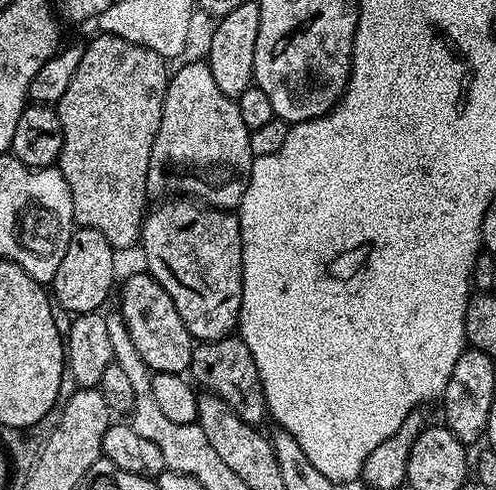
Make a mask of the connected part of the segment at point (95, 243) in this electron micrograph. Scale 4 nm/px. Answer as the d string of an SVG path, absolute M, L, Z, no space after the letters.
M76 228L72 232L65 257L57 267L51 282L51 291L58 306L71 315L94 314L107 299L115 279L115 249L97 230Z

